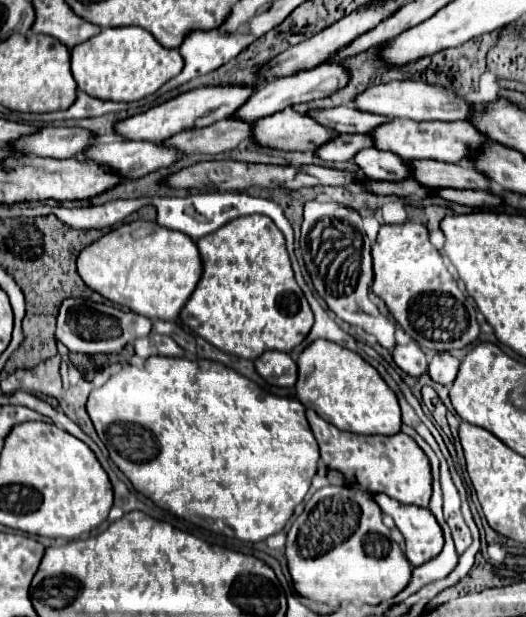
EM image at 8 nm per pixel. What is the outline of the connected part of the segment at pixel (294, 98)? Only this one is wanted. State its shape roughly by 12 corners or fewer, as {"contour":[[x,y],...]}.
{"contour":[[319,64],[259,86],[233,118],[255,122],[349,82],[341,64]]}

